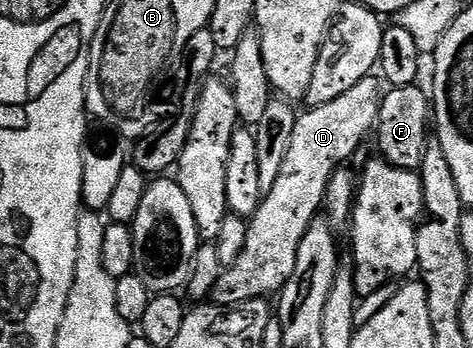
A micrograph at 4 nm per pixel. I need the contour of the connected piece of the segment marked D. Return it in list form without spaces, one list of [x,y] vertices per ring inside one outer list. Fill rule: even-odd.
[[[370,75],[359,79],[351,91],[343,91],[339,99],[331,99],[331,103],[312,106],[309,110],[302,112],[296,121],[294,134],[291,135],[291,144],[283,159],[282,170],[279,171],[279,179],[275,179],[275,187],[264,194],[261,205],[251,217],[247,233],[247,243],[243,243],[239,259],[235,259],[232,265],[222,268],[219,281],[215,283],[211,294],[214,305],[238,305],[244,301],[250,301],[256,297],[269,299],[280,294],[281,288],[291,279],[291,271],[295,271],[295,255],[299,251],[301,236],[305,229],[315,219],[313,213],[322,208],[327,183],[331,179],[334,169],[344,164],[355,151],[361,141],[374,130],[377,117],[381,110],[381,98],[383,96],[382,82],[376,76]]]

